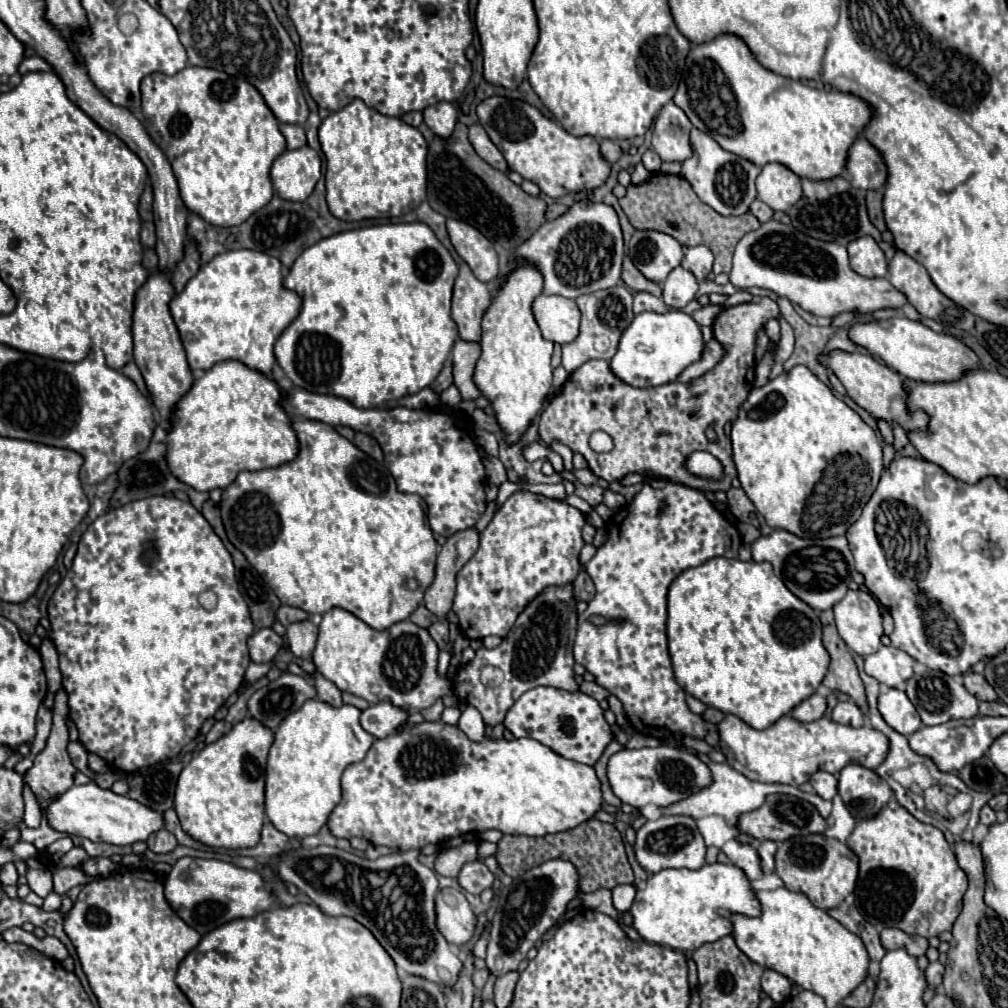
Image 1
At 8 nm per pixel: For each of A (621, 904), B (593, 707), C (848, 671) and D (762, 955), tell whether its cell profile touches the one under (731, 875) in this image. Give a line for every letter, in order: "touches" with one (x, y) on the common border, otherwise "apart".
A: touches (634, 899)
B: apart
C: apart
D: touches (745, 915)

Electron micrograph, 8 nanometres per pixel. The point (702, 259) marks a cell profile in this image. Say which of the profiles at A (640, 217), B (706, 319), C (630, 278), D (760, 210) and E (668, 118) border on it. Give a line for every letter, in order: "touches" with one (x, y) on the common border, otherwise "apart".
A: touches (712, 254)
B: apart
C: apart
D: apart
E: apart

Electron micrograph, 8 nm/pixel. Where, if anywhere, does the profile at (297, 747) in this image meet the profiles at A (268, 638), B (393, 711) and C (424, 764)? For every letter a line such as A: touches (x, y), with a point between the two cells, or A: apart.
A: apart
B: touches (364, 728)
C: touches (341, 779)

